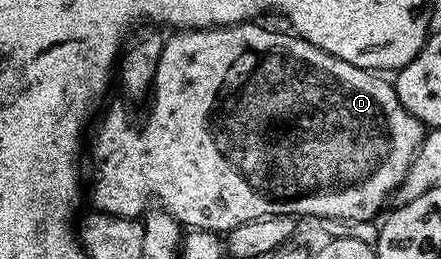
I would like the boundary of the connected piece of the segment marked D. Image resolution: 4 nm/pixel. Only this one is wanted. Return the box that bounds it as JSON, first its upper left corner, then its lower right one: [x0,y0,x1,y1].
[89,21,425,232]

